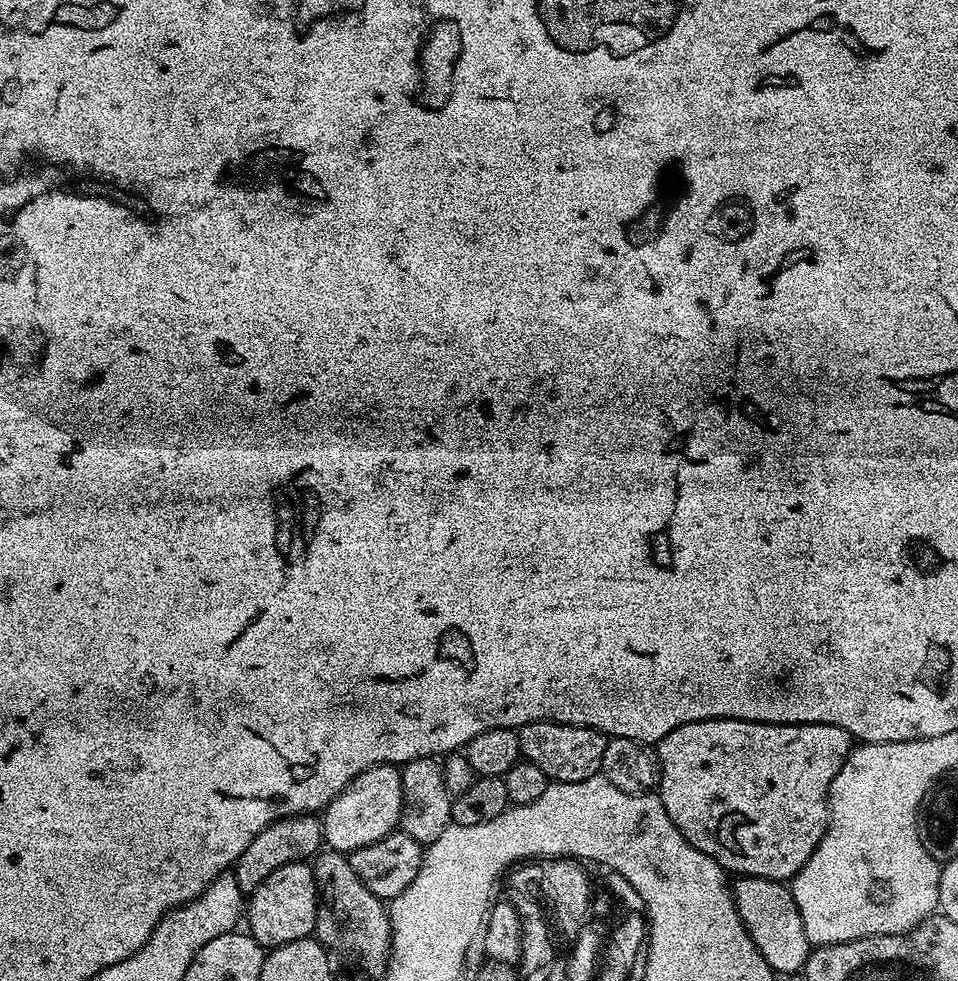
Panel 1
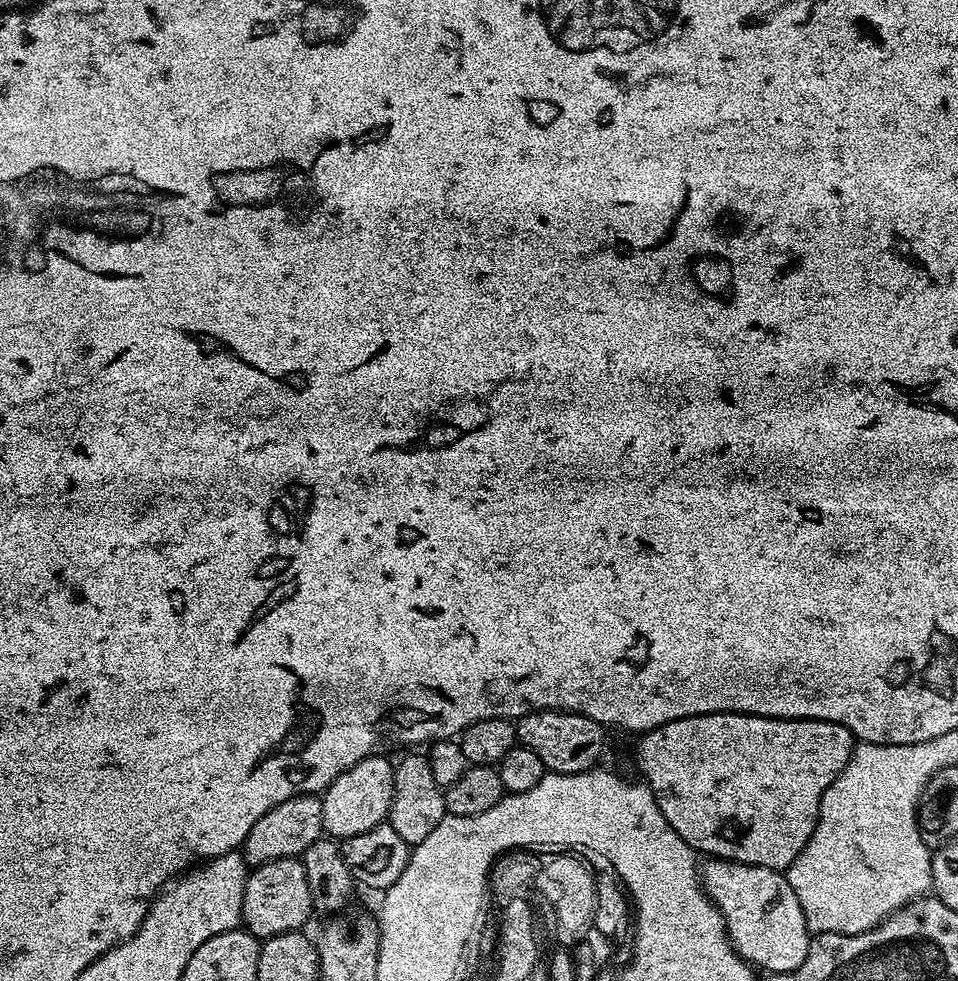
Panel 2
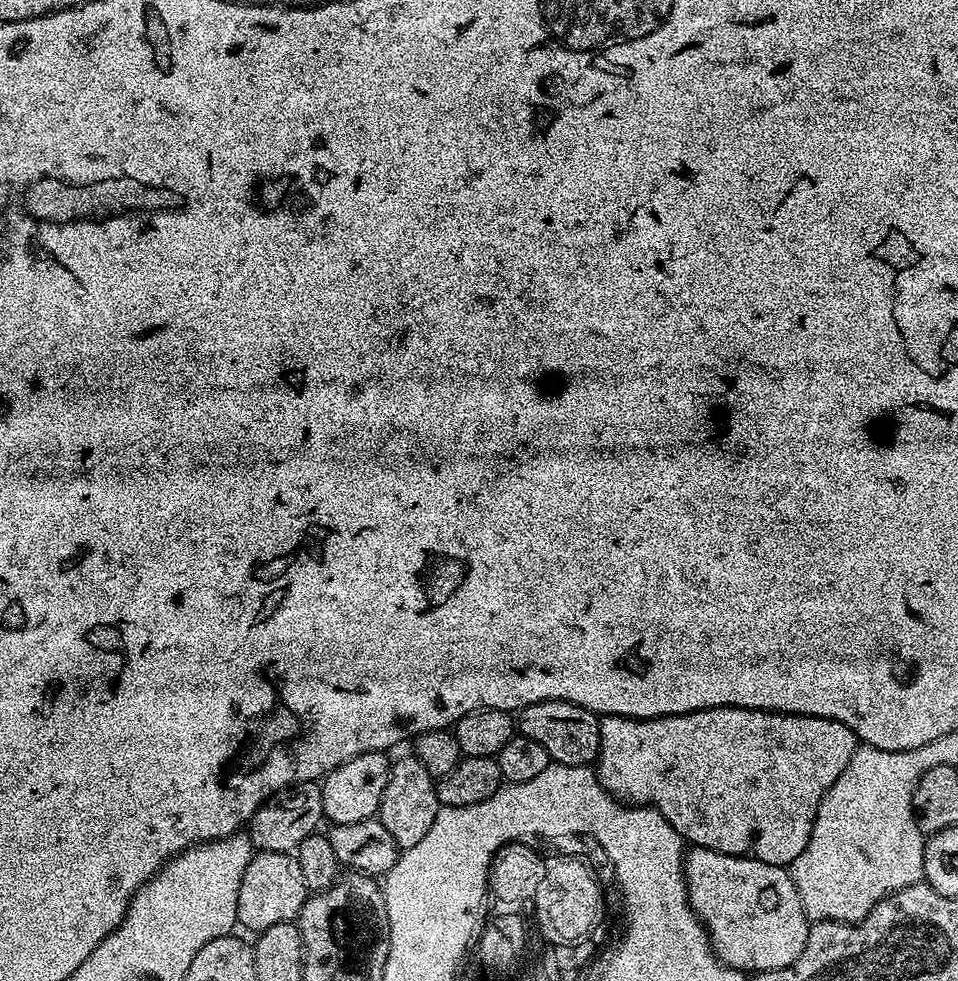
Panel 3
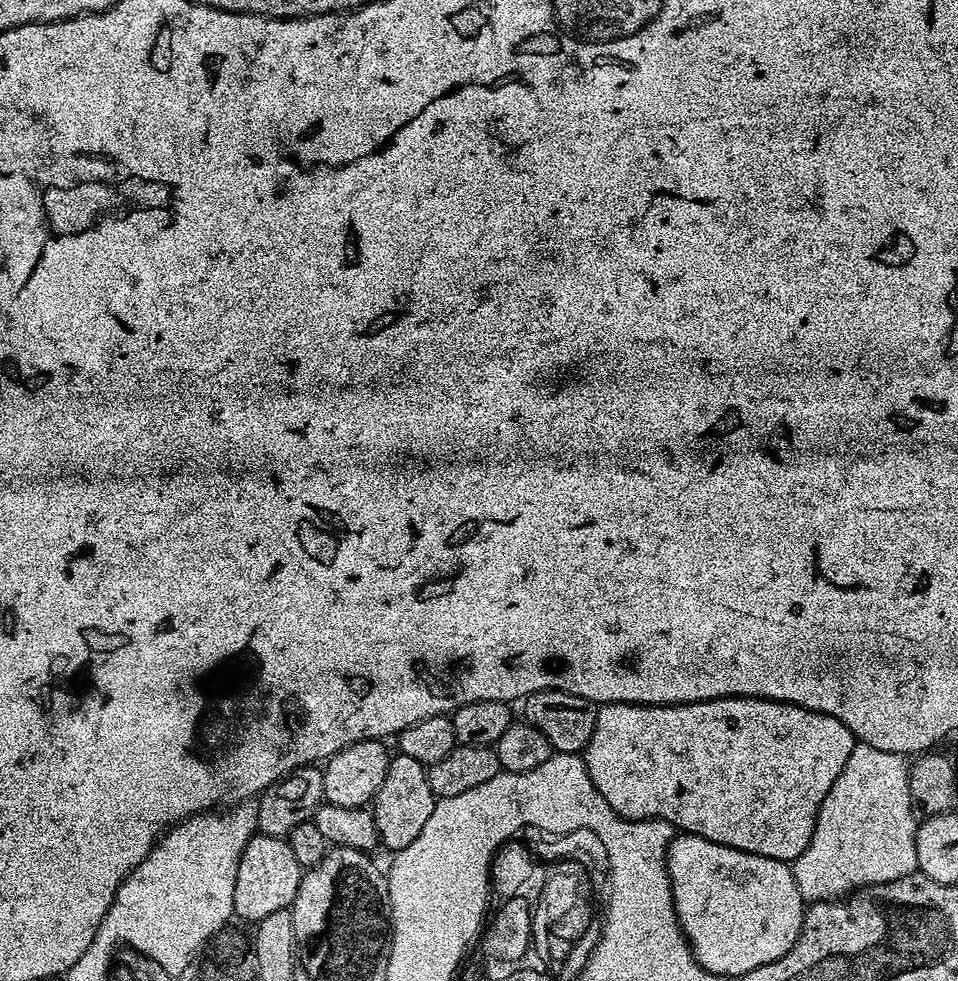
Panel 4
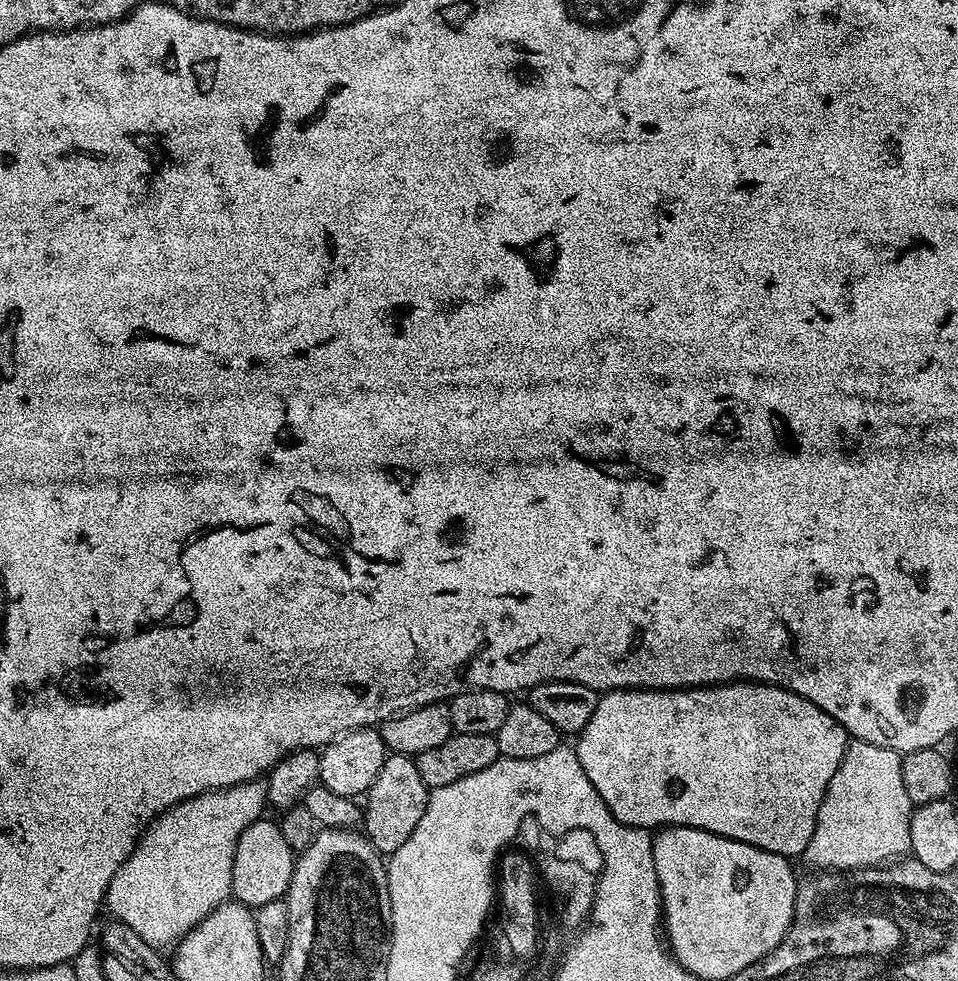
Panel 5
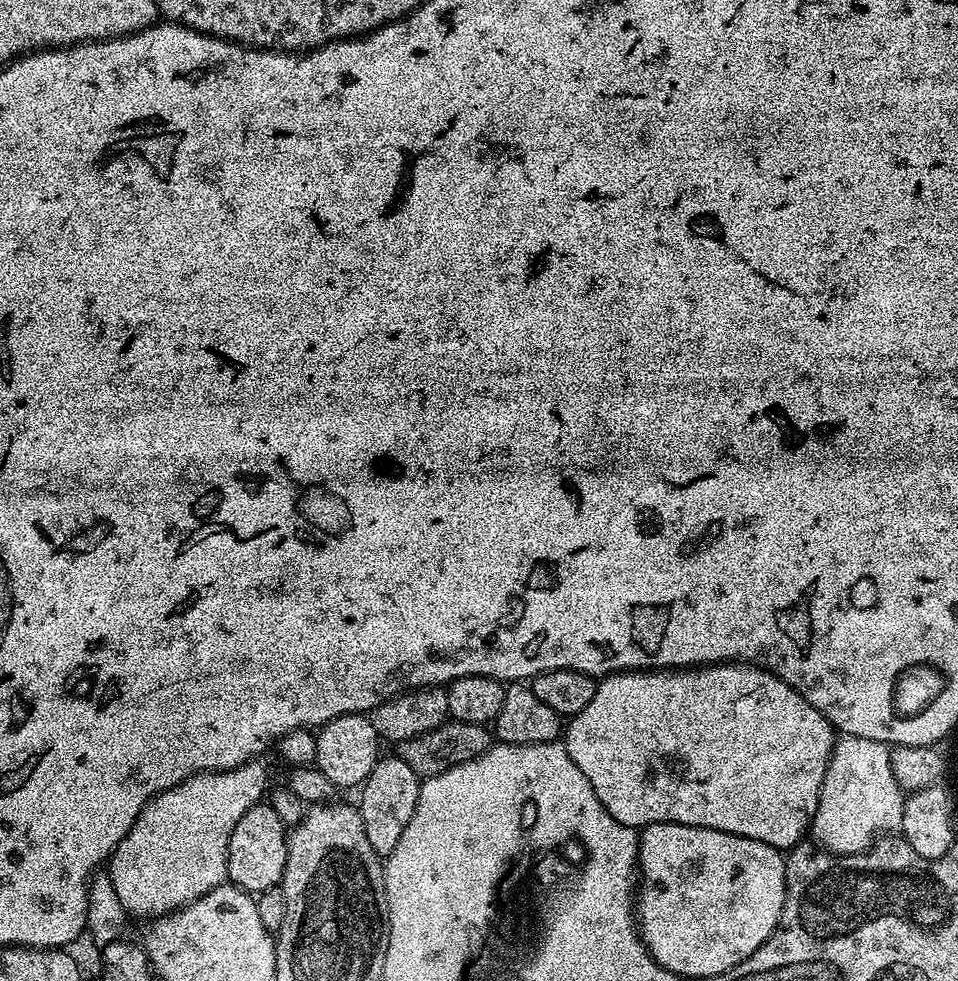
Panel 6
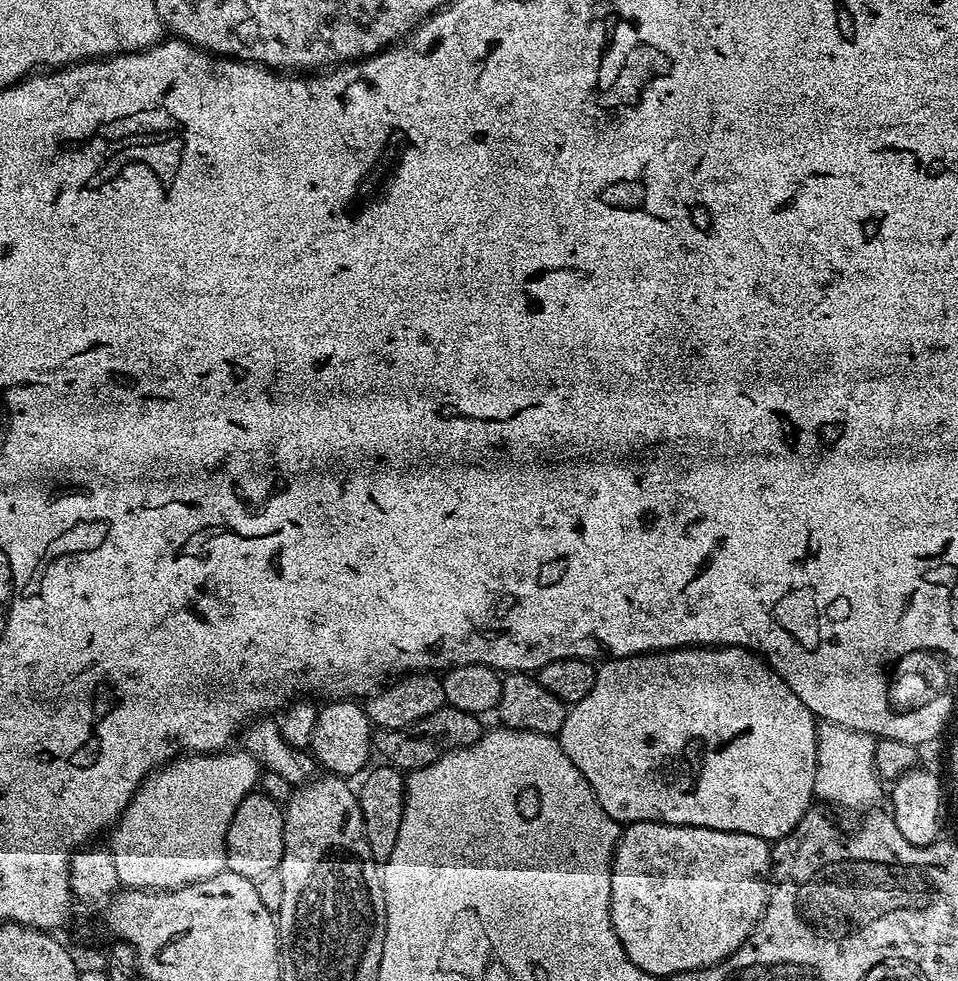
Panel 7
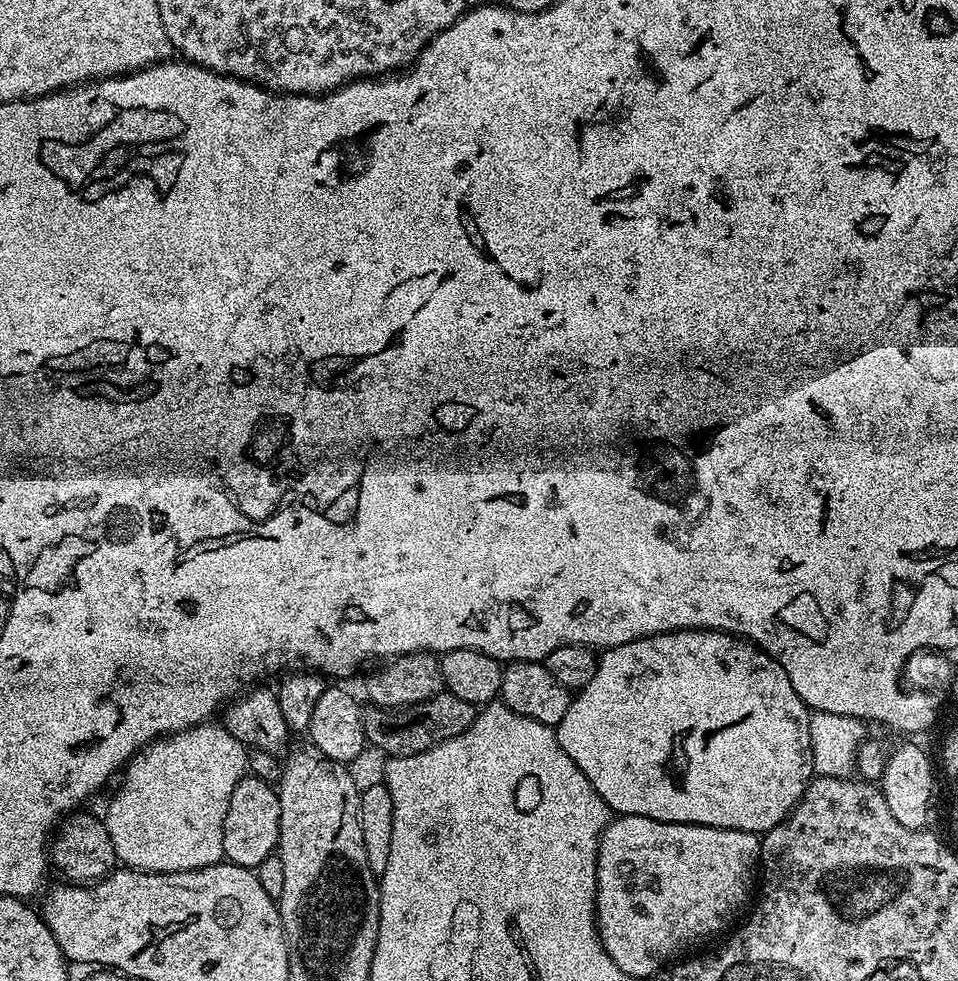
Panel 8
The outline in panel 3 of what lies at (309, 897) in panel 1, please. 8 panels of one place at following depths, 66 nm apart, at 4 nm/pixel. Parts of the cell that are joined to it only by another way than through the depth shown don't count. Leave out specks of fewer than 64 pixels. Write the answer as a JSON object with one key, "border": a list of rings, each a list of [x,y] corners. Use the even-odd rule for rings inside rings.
{"border":[[[257,851],[246,866],[246,874],[242,874],[242,887],[238,890],[239,927],[259,934],[278,922],[295,921],[309,895],[306,878],[302,878],[302,866],[298,866],[293,853]]]}

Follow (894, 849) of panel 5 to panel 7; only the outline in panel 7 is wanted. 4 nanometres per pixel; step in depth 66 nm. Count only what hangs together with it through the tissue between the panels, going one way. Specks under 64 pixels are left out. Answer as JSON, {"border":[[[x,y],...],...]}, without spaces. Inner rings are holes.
{"border":[[[821,723],[816,729],[818,758],[816,759],[816,777],[814,790],[819,799],[837,800],[848,808],[872,810],[880,800],[882,781],[876,773],[877,737],[868,732],[850,730],[846,726]]]}

